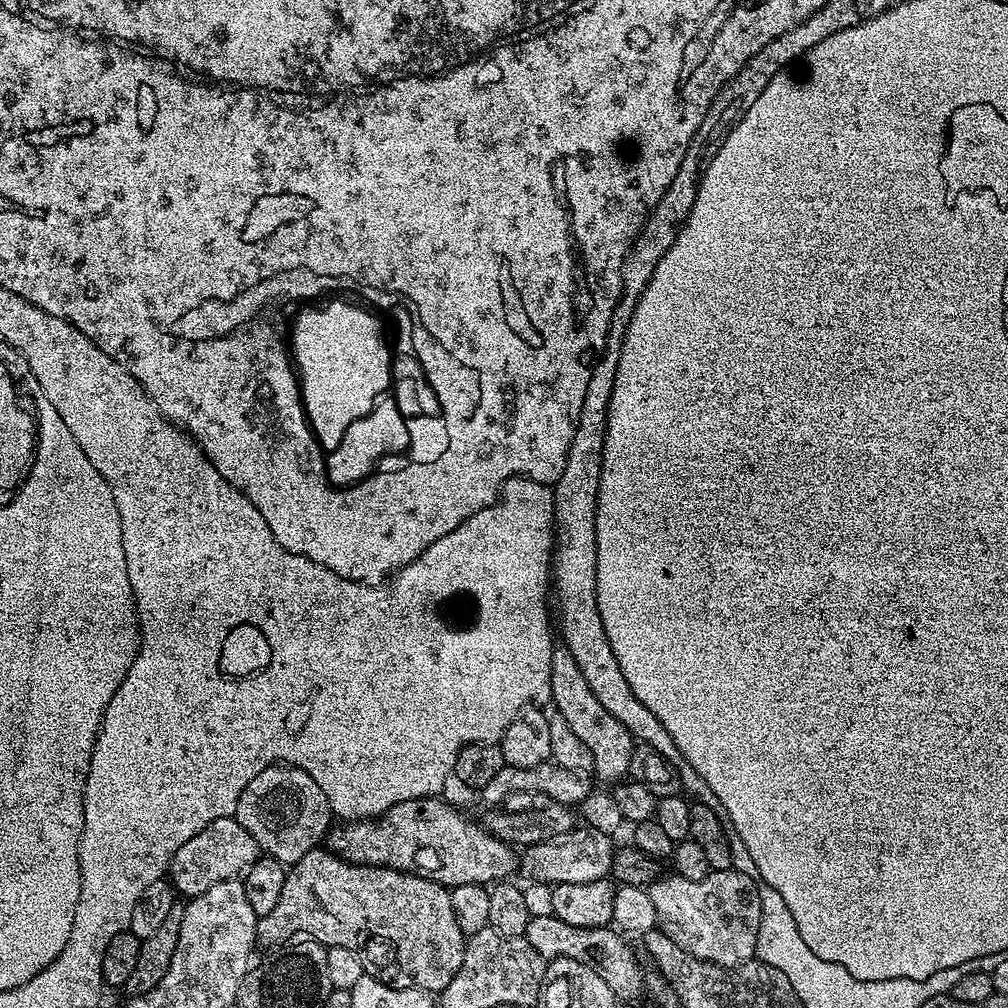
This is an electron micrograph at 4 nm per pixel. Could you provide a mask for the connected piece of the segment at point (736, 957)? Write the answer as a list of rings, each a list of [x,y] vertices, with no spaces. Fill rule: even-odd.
[[[712,871],[709,876],[698,882],[690,882],[690,878],[675,874],[664,874],[647,887],[650,902],[654,902],[656,923],[660,931],[666,934],[666,938],[678,942],[678,946],[682,946],[686,954],[711,964],[718,964],[721,968],[735,968],[736,965],[745,964],[747,960],[755,957],[758,926],[762,922],[764,902],[760,894],[760,884],[751,875],[748,877],[746,873],[736,871]]]

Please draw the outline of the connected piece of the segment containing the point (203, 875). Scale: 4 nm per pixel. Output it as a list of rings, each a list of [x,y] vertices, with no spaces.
[[[235,816],[218,818],[210,822],[210,826],[206,826],[206,830],[194,834],[194,838],[190,838],[190,842],[186,842],[186,846],[178,846],[178,850],[172,856],[170,865],[170,883],[181,897],[191,898],[210,890],[210,886],[218,886],[218,882],[226,882],[227,880],[243,877],[248,867],[255,860],[259,860],[261,855],[258,842],[254,842],[252,835],[236,821]]]

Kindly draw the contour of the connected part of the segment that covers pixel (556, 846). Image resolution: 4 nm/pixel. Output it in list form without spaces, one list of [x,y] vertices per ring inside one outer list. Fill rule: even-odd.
[[[577,826],[561,840],[547,840],[525,847],[522,852],[522,868],[529,872],[533,881],[553,886],[589,884],[603,880],[611,873],[613,837],[602,830]]]

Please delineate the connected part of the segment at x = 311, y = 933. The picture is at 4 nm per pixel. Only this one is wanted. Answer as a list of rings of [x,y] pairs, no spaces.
[[[324,846],[310,850],[310,854],[287,869],[287,874],[274,910],[257,919],[256,942],[261,949],[275,950],[281,944],[297,938],[307,938],[316,940],[327,949],[346,946],[364,950],[368,939],[373,936],[376,940],[388,943],[392,960],[396,963],[392,972],[383,973],[385,984],[391,984],[394,988],[421,988],[439,994],[446,986],[450,986],[454,974],[458,974],[464,957],[466,937],[458,926],[458,918],[454,918],[451,891],[438,882],[428,880],[425,876],[416,876],[413,872],[399,872],[393,868],[379,868],[369,864],[349,864]]]

